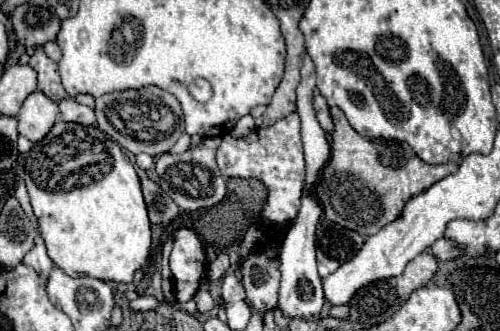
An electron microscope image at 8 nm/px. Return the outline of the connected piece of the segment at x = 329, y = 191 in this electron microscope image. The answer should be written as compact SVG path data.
M331 107L335 123L331 135L331 159L323 167L313 195L323 207L323 215L341 227L357 231L363 237L375 235L381 227L397 219L403 211L405 201L437 183L439 179L457 171L455 163L427 165L423 163L407 143L377 139L371 141L359 135L345 119L339 107Z

